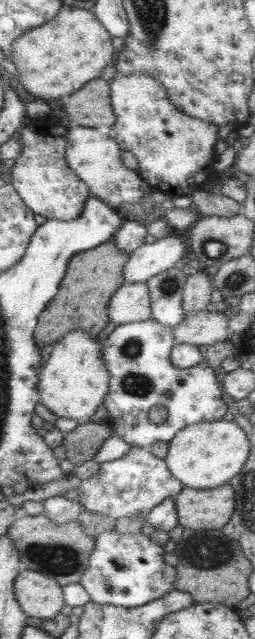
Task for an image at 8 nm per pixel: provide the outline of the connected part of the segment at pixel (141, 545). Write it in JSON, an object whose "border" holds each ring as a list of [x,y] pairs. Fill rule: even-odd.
{"border":[[[102,532],[96,538],[96,547],[90,556],[90,564],[80,583],[99,604],[114,604],[122,607],[143,607],[168,595],[180,574],[176,566],[169,566],[163,554],[170,546],[155,542],[151,536],[139,533]]]}

